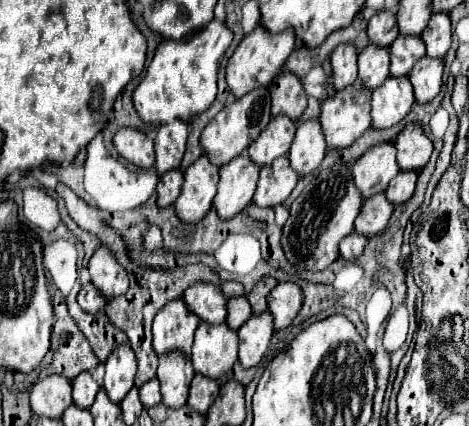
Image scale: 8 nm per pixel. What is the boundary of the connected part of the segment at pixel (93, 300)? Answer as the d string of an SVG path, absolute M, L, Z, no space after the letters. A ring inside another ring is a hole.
M88 282L88 284L82 284L82 290L78 294L78 304L80 304L80 308L84 312L96 314L96 312L102 310L102 306L106 304L106 300L104 300L104 296L100 296L98 288L92 282Z

